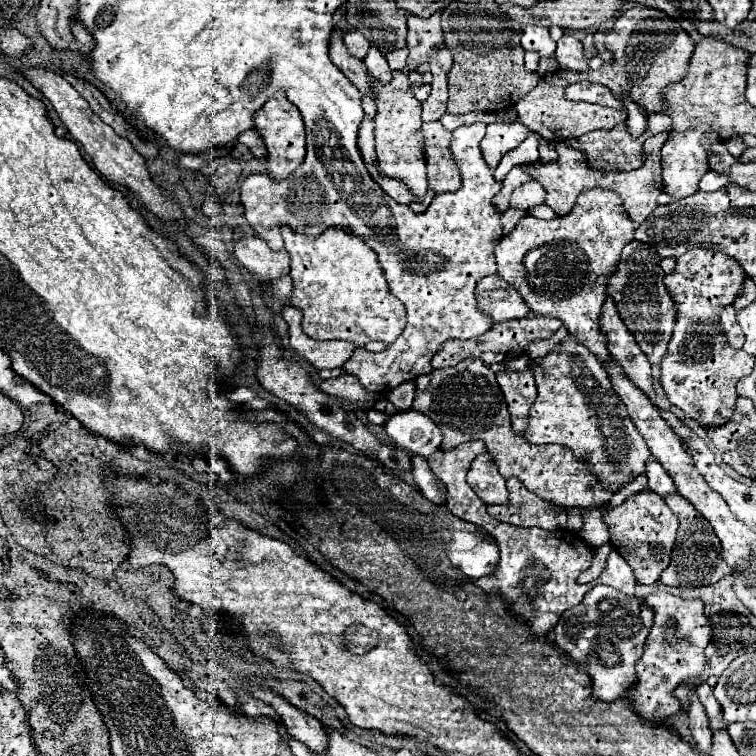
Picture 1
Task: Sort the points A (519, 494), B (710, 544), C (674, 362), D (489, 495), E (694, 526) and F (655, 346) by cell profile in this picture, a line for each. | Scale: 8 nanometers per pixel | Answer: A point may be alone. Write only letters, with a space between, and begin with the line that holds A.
A
B E
C
D
F

